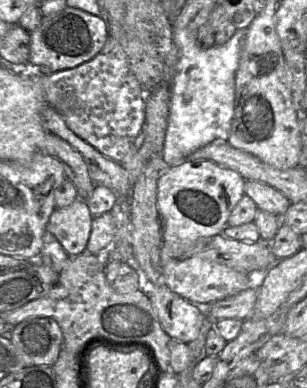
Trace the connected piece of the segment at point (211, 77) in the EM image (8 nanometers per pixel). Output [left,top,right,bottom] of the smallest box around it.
[162,27,246,167]

